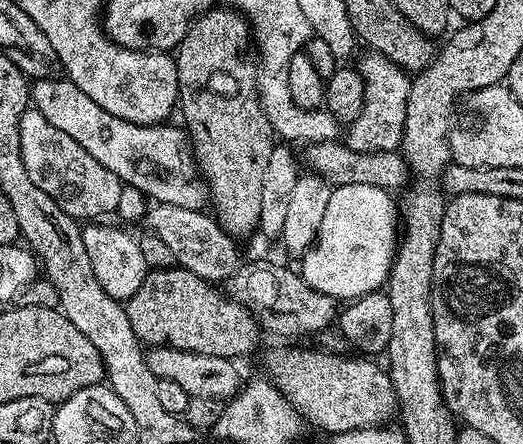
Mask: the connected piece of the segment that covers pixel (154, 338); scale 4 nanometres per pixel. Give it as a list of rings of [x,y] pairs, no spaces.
[[[181,267],[156,268],[148,271],[145,282],[141,282],[137,294],[125,301],[129,326],[133,326],[133,334],[137,334],[140,344],[152,348],[176,348],[193,354],[209,354],[220,356],[226,360],[235,360],[239,356],[247,356],[259,344],[261,329],[255,321],[255,315],[245,306],[241,306],[233,297],[219,292],[214,283],[203,280],[197,274]]]

